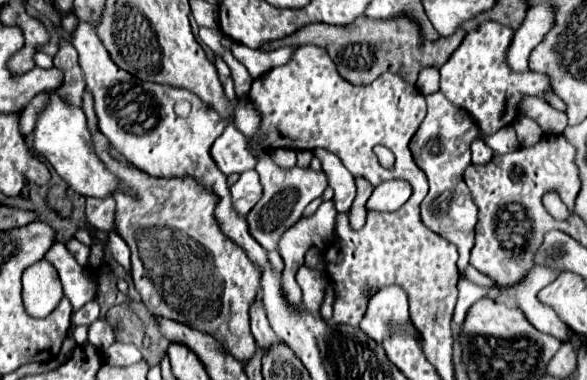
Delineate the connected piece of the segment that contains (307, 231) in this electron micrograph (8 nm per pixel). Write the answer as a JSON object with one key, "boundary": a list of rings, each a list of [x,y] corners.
{"boundary":[[[333,200],[329,202],[323,202],[321,208],[311,216],[311,218],[305,218],[305,220],[299,220],[299,224],[295,224],[289,232],[285,232],[279,240],[279,254],[285,262],[285,270],[281,274],[281,284],[283,284],[283,294],[285,294],[285,300],[289,302],[289,306],[293,308],[301,308],[301,288],[299,284],[295,282],[295,274],[297,270],[303,266],[303,256],[305,252],[311,248],[311,246],[317,246],[317,248],[325,248],[333,236],[335,236],[335,216],[337,216],[337,210],[335,210],[335,204]]]}

